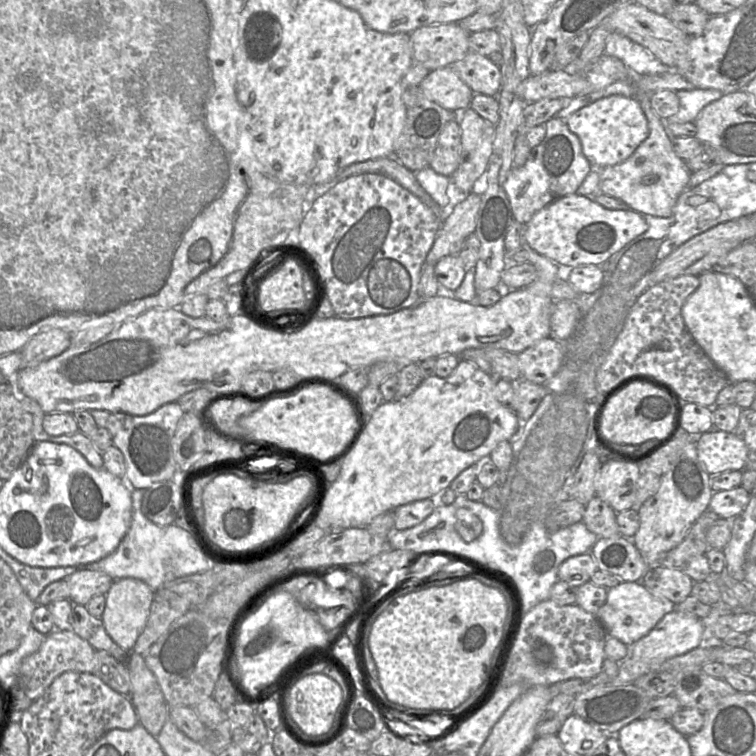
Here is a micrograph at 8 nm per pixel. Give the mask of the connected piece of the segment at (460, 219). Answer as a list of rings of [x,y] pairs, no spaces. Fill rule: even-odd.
[[[470,193],[457,203],[453,212],[442,222],[425,263],[435,265],[441,258],[457,255],[464,240],[476,229],[481,195]]]

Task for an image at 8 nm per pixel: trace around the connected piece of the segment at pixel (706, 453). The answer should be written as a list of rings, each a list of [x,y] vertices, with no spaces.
[[[713,428],[700,435],[696,443],[698,458],[710,475],[725,471],[743,471],[750,453],[745,442],[734,432]]]

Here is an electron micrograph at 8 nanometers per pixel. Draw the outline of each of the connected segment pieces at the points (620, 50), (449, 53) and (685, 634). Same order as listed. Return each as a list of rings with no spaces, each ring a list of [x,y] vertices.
[[[612,32],[607,38],[604,54],[618,58],[638,74],[676,72],[676,68],[664,65],[646,48],[616,32]]]
[[[457,23],[435,24],[416,29],[410,33],[414,64],[421,64],[432,71],[463,59],[470,51],[469,35]]]
[[[670,610],[645,636],[629,646],[632,659],[667,660],[689,652],[701,644],[703,621]]]

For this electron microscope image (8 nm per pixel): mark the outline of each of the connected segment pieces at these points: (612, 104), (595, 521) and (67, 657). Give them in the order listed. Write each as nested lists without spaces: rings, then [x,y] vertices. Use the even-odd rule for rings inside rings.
[[[603,97],[575,111],[565,122],[568,129],[579,138],[582,152],[593,169],[601,169],[626,160],[649,135],[647,118],[635,97]]]
[[[595,496],[585,505],[581,522],[598,538],[608,538],[619,534],[616,514],[606,502]]]
[[[56,630],[46,635],[39,649],[23,658],[16,672],[17,687],[32,701],[49,688],[65,672],[93,673],[95,649],[72,630]]]

